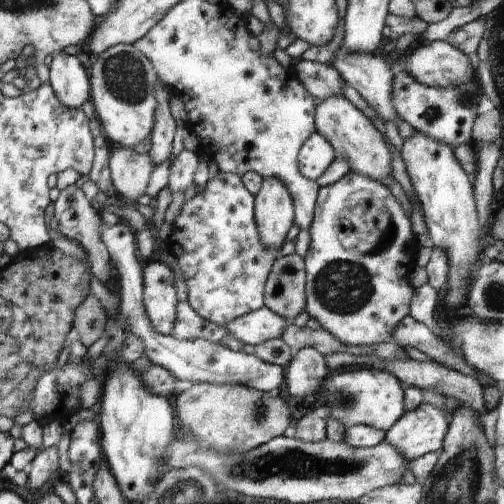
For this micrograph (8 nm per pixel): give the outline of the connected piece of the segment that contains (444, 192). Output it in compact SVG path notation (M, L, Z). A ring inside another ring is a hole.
M418 132L405 140L401 156L416 197L422 205L432 244L434 248L442 250L448 258L446 307L458 308L466 302L468 296L468 276L480 256L478 238L483 229L479 222L472 182L468 180L462 164L454 158L452 150Z

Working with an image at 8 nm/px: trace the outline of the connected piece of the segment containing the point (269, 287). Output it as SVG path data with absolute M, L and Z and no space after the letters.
M280 255L274 262L265 287L265 307L294 322L305 311L305 261L298 255Z

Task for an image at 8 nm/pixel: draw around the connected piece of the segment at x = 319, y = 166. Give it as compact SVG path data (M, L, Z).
M312 134L299 154L299 170L305 177L316 181L323 177L335 161L335 148L322 134Z

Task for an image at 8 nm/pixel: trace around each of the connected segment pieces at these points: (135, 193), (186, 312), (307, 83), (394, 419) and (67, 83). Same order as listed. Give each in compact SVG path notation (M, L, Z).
M128 147L114 149L110 154L114 191L131 203L146 193L153 170L154 160L149 154L137 154Z
M188 300L178 302L177 320L172 334L177 340L202 338L212 343L220 343L228 334L225 326L205 320L198 311L192 308Z
M299 59L294 62L297 78L311 94L323 100L333 95L342 95L343 79L330 65Z
M362 367L361 370L346 370L340 374L329 375L321 385L320 398L326 402L327 412L323 415L339 419L347 429L355 425L369 425L386 433L396 426L400 418L406 413L406 387L387 371Z
M64 51L52 55L49 82L55 94L65 107L81 108L91 94L91 80L88 80L84 66L77 55L70 56Z

